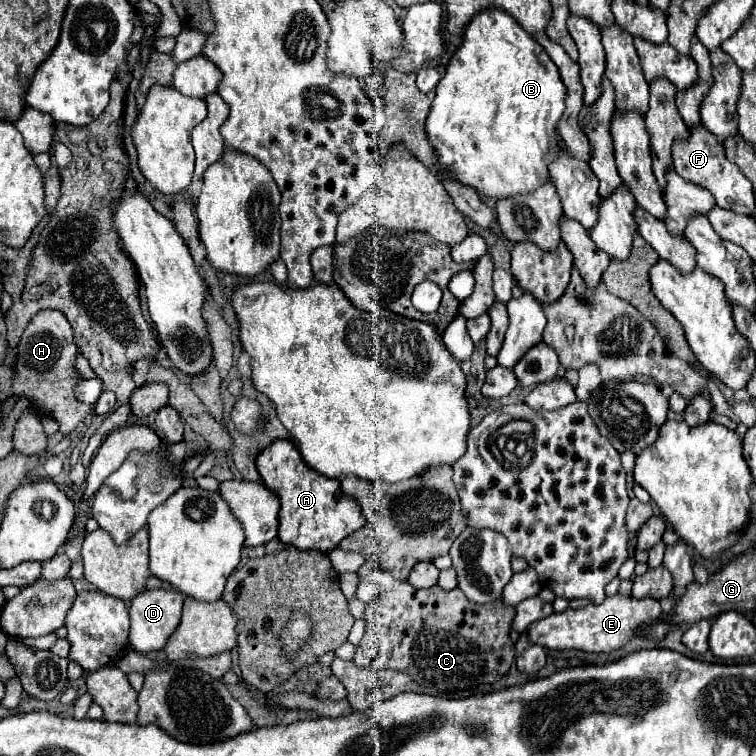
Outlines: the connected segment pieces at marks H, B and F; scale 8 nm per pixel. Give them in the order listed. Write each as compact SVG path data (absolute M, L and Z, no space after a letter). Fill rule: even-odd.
M41 310L25 328L17 350L19 360L15 366L15 394L19 398L27 396L29 400L33 400L37 410L41 410L45 416L55 418L61 426L61 434L73 432L77 424L91 414L91 406L79 402L73 392L75 384L79 382L79 374L73 368L77 348L73 344L71 324L59 310Z
M487 8L463 28L461 46L445 66L425 130L439 160L483 198L527 194L549 180L547 166L561 146L555 126L565 110L563 98L565 86L543 46L505 10Z
M701 124L701 128L689 128L689 138L675 140L673 166L675 166L677 174L681 174L685 180L707 188L721 208L727 208L727 210L733 210L733 212L739 212L745 216L749 216L753 212L755 196L753 196L753 188L751 188L749 180L741 174L741 170L733 162L727 160L725 146L703 124Z

